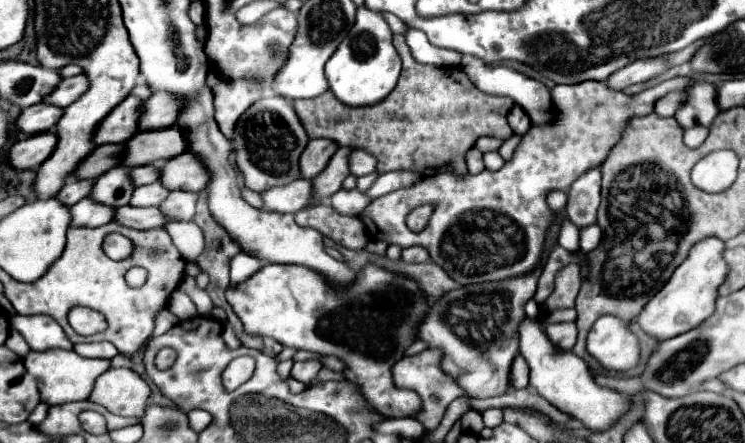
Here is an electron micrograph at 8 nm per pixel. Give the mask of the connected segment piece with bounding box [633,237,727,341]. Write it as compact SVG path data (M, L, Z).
M715 237L703 239L697 245L693 245L689 251L689 257L681 263L681 267L677 267L677 271L671 275L665 287L643 307L641 315L637 315L633 323L637 323L647 335L659 341L677 337L679 333L691 331L693 327L703 323L705 317L713 313L715 299L719 297L717 289L727 275L727 265L723 261L723 249L725 249L723 241Z

